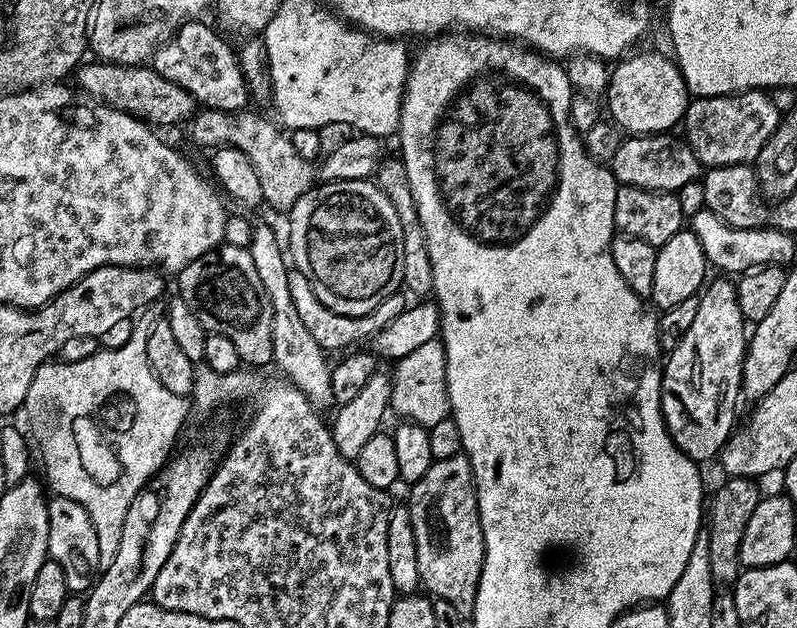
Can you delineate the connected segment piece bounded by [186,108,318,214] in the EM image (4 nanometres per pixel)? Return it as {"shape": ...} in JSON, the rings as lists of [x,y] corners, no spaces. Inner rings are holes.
{"shape":[[[204,108],[186,124],[188,136],[200,148],[215,149],[227,146],[242,150],[250,158],[250,166],[258,173],[258,182],[262,182],[262,198],[267,207],[280,214],[286,214],[314,187],[318,172],[313,161],[304,160],[294,151],[291,135],[275,119],[267,120],[253,110],[243,112],[222,112],[217,108]]]}

